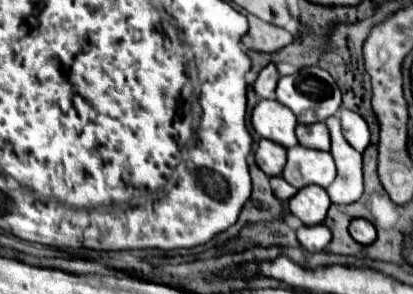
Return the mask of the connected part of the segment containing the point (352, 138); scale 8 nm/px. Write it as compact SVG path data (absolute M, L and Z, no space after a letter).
M348 109L342 111L342 131L344 131L346 141L348 141L356 151L362 153L362 151L370 145L368 125L366 125L366 121L364 121L358 113L348 111Z

